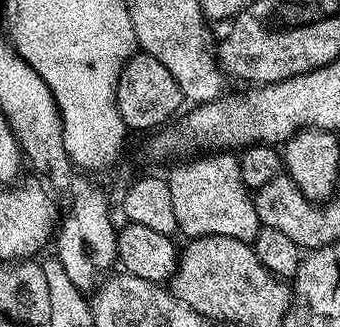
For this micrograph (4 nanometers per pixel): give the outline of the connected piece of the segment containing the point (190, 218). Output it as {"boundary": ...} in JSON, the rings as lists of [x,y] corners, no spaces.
{"boundary":[[[206,152],[203,158],[194,158],[191,162],[182,162],[168,173],[170,191],[172,192],[172,209],[176,212],[178,230],[186,233],[187,239],[204,236],[232,236],[232,240],[253,243],[260,229],[253,208],[252,192],[240,176],[238,154],[234,152]]]}

